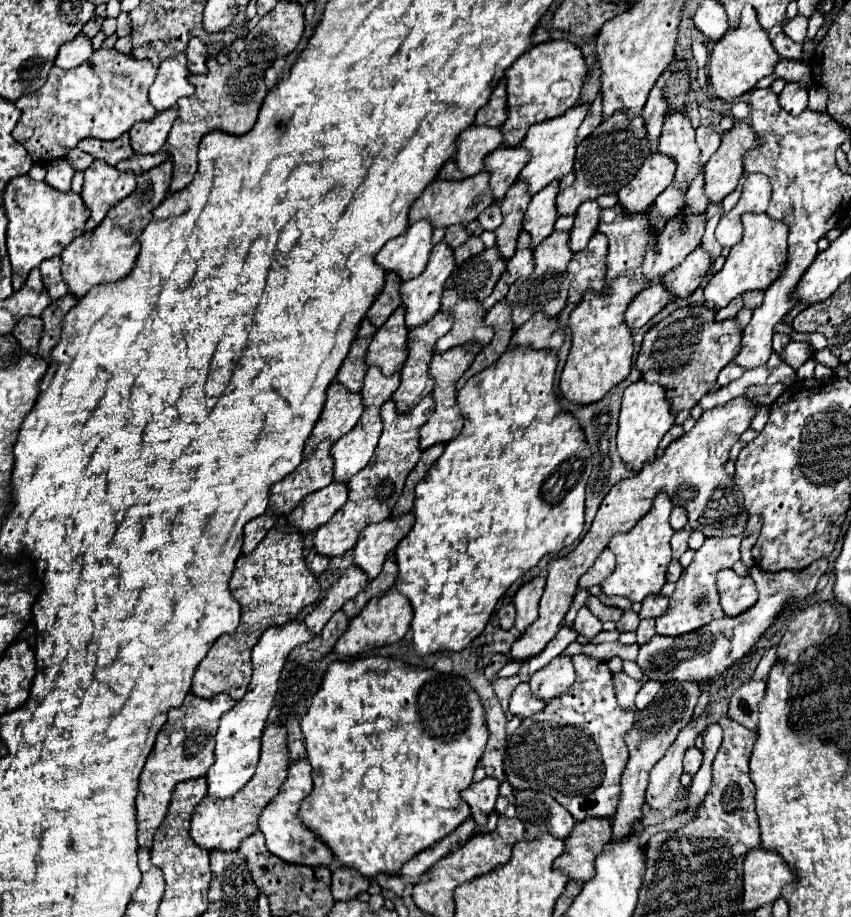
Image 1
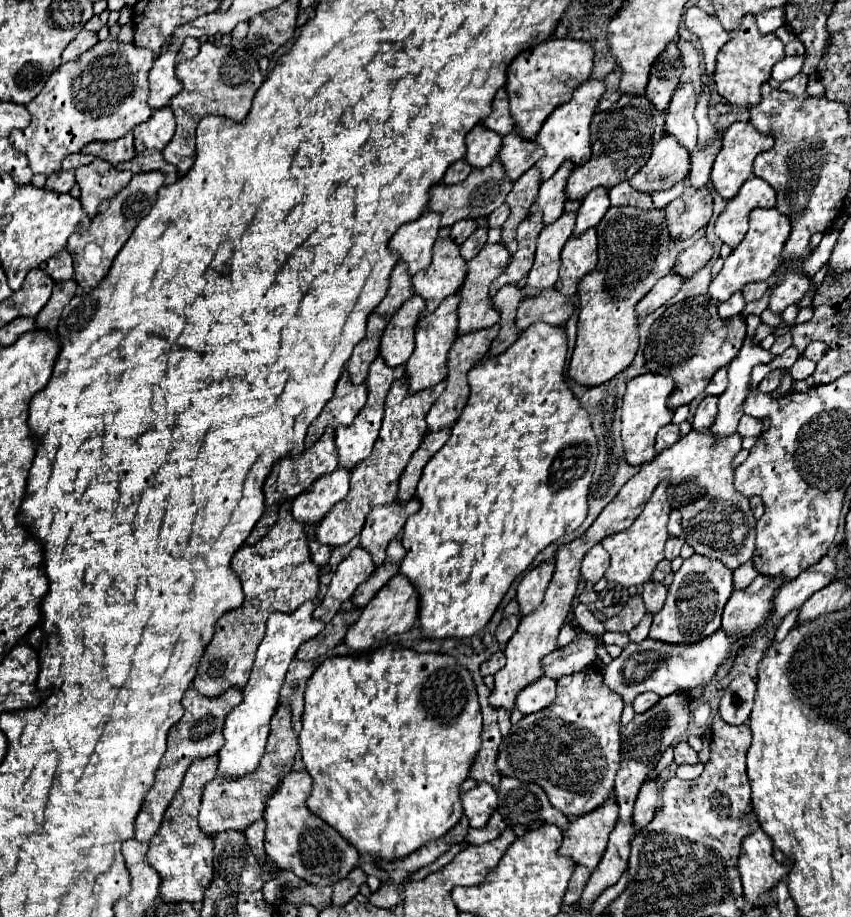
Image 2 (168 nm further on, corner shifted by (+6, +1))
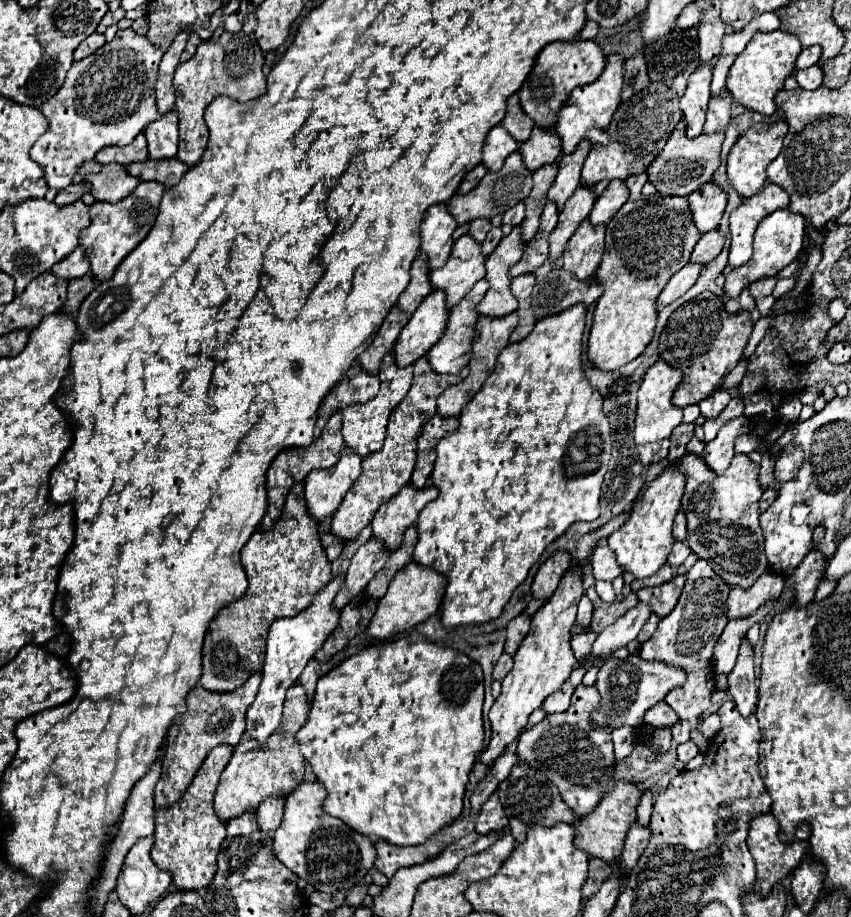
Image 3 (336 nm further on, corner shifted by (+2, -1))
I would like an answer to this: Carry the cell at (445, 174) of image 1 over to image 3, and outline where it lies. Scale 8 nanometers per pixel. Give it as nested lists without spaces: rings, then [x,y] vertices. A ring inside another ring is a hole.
[[[478,164],[476,168],[472,168],[472,170],[464,176],[464,180],[460,182],[460,186],[458,186],[458,194],[466,194],[466,192],[470,192],[470,190],[478,184],[478,180],[480,180],[484,174],[486,174],[486,168],[484,168],[482,164]]]

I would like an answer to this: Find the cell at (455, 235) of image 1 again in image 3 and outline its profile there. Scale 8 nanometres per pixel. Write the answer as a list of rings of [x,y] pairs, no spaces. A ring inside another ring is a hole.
[[[478,218],[478,220],[470,222],[470,230],[468,230],[468,234],[470,234],[476,242],[484,242],[488,230],[490,230],[490,220],[486,220],[486,218]]]

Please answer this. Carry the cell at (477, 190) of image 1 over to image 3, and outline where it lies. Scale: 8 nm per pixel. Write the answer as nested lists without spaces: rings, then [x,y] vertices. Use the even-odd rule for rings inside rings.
[[[512,152],[504,166],[498,170],[498,172],[488,172],[474,190],[470,190],[468,194],[460,196],[460,194],[454,194],[448,202],[446,202],[446,208],[448,212],[456,218],[458,224],[468,224],[476,218],[492,218],[496,214],[502,214],[506,212],[508,208],[512,208],[514,204],[522,202],[528,192],[530,192],[530,186],[532,184],[532,172],[522,164],[522,156],[520,152]]]

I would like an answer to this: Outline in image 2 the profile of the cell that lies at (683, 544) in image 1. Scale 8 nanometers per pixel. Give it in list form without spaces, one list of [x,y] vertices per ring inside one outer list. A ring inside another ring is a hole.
[[[678,536],[678,538],[668,538],[666,542],[666,560],[674,560],[680,556],[680,548],[684,544],[684,536]]]

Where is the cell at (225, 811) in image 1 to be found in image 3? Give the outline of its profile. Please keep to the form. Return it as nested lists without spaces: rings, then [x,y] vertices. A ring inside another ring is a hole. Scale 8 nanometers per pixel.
[[[292,684],[286,692],[286,704],[284,704],[280,728],[270,736],[266,744],[260,745],[243,735],[238,746],[234,748],[234,754],[228,766],[220,776],[220,782],[214,794],[214,812],[218,814],[218,818],[228,822],[234,816],[242,816],[242,812],[256,812],[262,800],[270,796],[288,794],[302,782],[304,756],[300,754],[294,736],[304,726],[306,712],[308,712],[308,702],[306,702],[304,688],[298,684]]]

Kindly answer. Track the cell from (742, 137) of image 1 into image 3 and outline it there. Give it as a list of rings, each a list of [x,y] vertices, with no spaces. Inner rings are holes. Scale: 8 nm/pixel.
[[[758,122],[752,124],[740,138],[738,142],[730,148],[728,160],[726,160],[726,176],[728,182],[732,184],[732,188],[742,196],[742,198],[750,198],[752,194],[756,194],[766,182],[766,166],[778,156],[778,152],[782,150],[782,138],[788,132],[788,124],[786,122]]]

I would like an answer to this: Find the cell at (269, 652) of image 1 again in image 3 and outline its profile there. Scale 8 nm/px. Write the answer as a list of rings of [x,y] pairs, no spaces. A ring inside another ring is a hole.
[[[338,576],[334,578],[316,598],[314,602],[302,610],[298,616],[292,618],[278,618],[270,624],[268,630],[268,640],[266,640],[266,660],[262,668],[262,682],[260,690],[256,694],[256,700],[252,706],[246,710],[246,736],[256,740],[258,744],[266,744],[270,734],[274,734],[280,728],[280,718],[282,718],[282,704],[286,690],[298,680],[302,674],[304,666],[308,660],[314,656],[314,652],[322,646],[322,642],[332,634],[332,630],[338,626],[340,612],[332,608],[332,600],[336,592],[340,590],[344,578]]]

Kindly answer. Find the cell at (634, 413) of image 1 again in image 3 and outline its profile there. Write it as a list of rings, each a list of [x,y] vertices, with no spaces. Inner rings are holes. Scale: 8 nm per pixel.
[[[658,360],[644,376],[640,388],[638,388],[638,410],[636,410],[636,422],[634,422],[634,442],[640,456],[640,462],[644,466],[652,462],[660,462],[668,456],[670,448],[670,434],[672,430],[682,424],[682,410],[672,404],[672,394],[678,388],[682,378],[682,372],[678,368],[670,368],[664,360]]]

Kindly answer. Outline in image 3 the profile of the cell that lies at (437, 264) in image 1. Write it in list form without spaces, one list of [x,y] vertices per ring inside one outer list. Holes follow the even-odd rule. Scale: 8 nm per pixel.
[[[464,234],[454,242],[448,262],[430,272],[430,284],[446,294],[446,308],[458,304],[462,296],[484,278],[484,260],[486,256],[480,252],[480,244]]]

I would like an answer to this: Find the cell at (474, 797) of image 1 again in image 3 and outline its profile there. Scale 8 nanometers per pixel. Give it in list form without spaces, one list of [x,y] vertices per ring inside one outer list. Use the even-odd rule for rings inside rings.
[[[492,794],[484,804],[476,820],[476,832],[478,834],[490,834],[494,830],[504,830],[508,824],[508,818],[502,810],[502,804],[496,794]]]

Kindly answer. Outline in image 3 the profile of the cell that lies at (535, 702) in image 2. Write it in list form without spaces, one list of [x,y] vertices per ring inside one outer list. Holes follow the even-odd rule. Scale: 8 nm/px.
[[[592,660],[588,666],[584,666],[584,668],[576,668],[576,670],[568,676],[568,680],[562,684],[562,688],[560,688],[558,692],[550,694],[550,696],[542,702],[542,708],[540,708],[540,710],[544,710],[546,714],[564,712],[564,710],[570,706],[570,696],[572,696],[574,688],[582,682],[582,676],[586,674],[586,670],[588,670],[592,664],[594,664],[594,660]]]

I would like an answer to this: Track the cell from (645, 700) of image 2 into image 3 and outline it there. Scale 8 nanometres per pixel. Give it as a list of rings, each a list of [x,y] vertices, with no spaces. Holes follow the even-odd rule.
[[[658,702],[654,704],[654,708],[650,708],[644,716],[646,724],[652,724],[656,728],[664,728],[664,726],[674,726],[678,720],[678,714],[666,704],[666,702]]]

